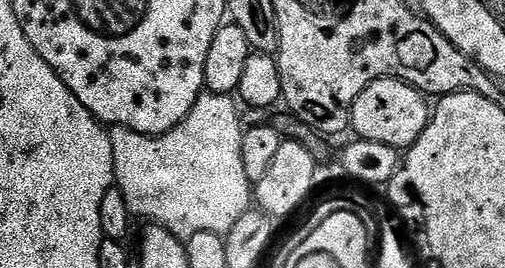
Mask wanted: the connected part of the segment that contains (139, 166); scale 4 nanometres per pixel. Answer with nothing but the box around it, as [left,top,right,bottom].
[110,92,254,240]

